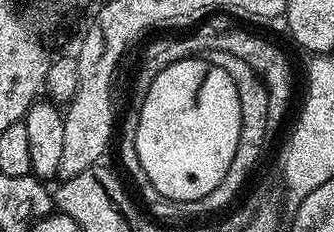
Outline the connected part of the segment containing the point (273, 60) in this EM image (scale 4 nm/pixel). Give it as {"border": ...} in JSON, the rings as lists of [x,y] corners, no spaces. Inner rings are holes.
{"border":[[[221,30],[218,34],[189,34],[186,38],[157,38],[145,46],[141,54],[141,63],[137,66],[137,75],[132,79],[131,86],[141,86],[141,90],[151,88],[151,80],[163,72],[171,64],[190,56],[208,55],[208,50],[214,50],[218,55],[223,52],[231,52],[239,56],[239,60],[247,60],[251,68],[263,80],[263,84],[269,93],[269,120],[277,124],[285,118],[289,110],[289,97],[293,94],[293,70],[289,67],[289,58],[273,42],[252,34],[249,30]]]}

